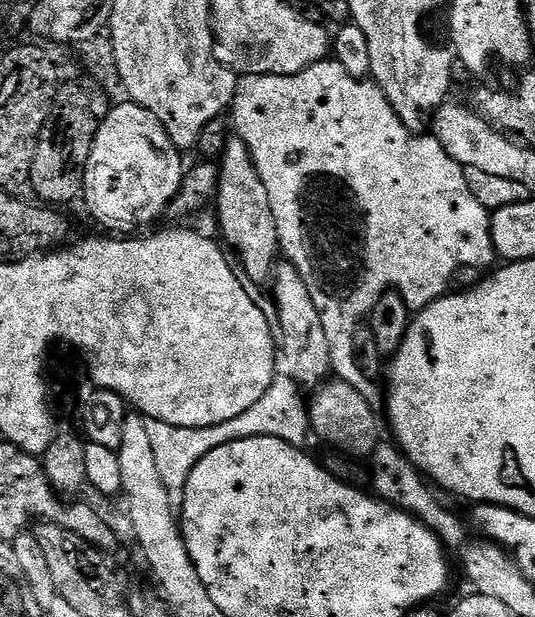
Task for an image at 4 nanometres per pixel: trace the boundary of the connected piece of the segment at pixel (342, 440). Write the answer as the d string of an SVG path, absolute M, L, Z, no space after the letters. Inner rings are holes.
M329 380L320 388L312 391L313 399L308 399L309 424L314 435L317 434L334 451L355 458L368 459L378 445L383 442L381 426L373 406L352 386L349 380Z

